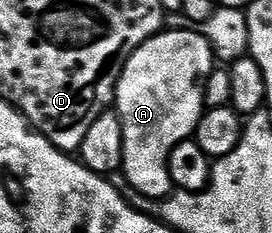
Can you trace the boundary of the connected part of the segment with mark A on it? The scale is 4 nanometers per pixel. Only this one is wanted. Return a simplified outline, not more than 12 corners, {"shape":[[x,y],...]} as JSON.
{"shape":[[175,28],[125,62],[113,108],[121,176],[171,195],[169,154],[194,137],[217,67],[202,31]]}

